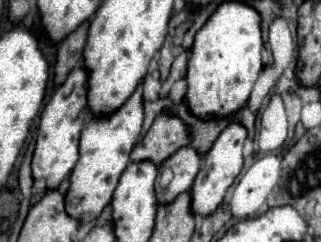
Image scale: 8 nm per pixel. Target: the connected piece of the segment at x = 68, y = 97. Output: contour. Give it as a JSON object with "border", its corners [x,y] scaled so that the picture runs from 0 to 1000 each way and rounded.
{"border":[[[237,281],[218,298],[206,339],[162,388],[156,421],[125,471],[112,612],[100,645],[100,736],[106,744],[137,736],[150,785],[174,785],[243,669],[243,570],[262,504],[255,488],[262,446],[268,446],[268,298],[262,281]]]}

